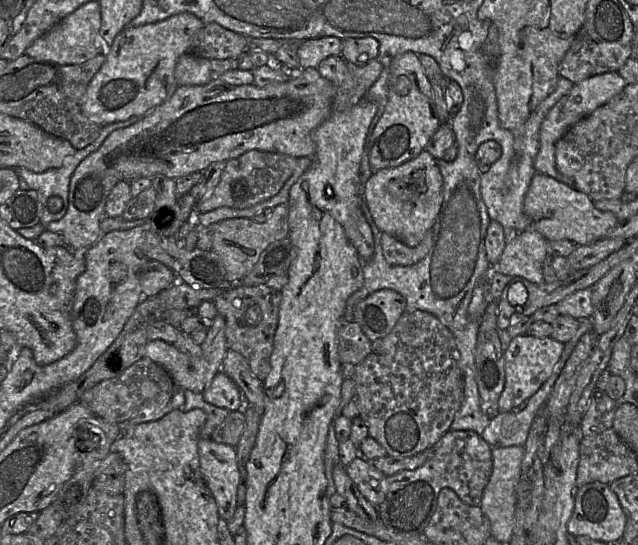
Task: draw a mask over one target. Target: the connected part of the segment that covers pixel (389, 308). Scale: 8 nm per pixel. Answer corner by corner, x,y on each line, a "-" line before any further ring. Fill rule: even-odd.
381,289
359,302
354,310
356,321
374,342
388,335
404,313
405,298
391,289

